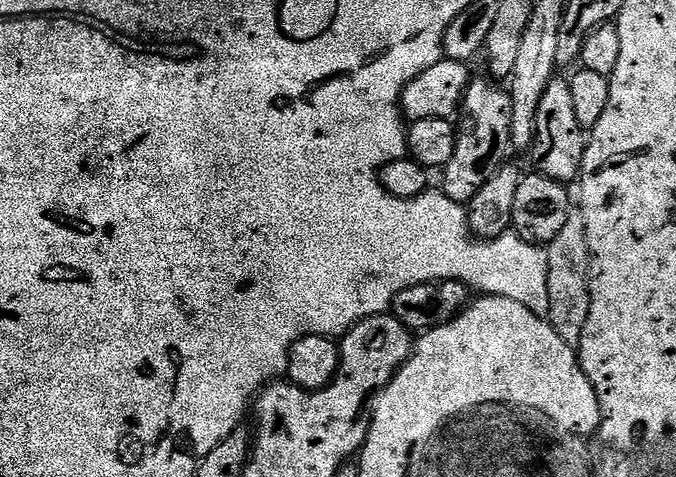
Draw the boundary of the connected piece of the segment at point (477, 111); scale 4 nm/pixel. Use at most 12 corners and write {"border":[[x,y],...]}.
{"border":[[473,79],[444,196],[468,206],[512,148],[511,95]]}

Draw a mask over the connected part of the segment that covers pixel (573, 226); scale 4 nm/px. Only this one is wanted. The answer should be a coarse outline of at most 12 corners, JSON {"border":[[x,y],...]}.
{"border":[[573,210],[546,245],[547,321],[576,346],[590,314],[592,255]]}

